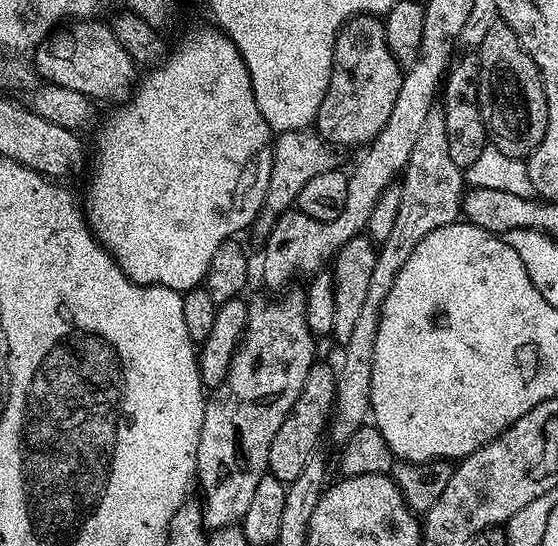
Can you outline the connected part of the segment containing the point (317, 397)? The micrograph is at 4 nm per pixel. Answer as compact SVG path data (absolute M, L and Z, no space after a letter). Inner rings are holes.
M323 360L313 362L310 372L306 372L306 381L302 384L302 392L298 392L298 400L290 408L286 420L282 420L282 428L274 432L274 444L270 444L270 456L268 457L268 473L273 474L279 482L285 484L298 480L298 475L302 472L302 467L306 465L306 460L317 453L320 437L325 437L326 427L329 425L332 416L332 407L336 405L336 376L337 371L332 370Z

